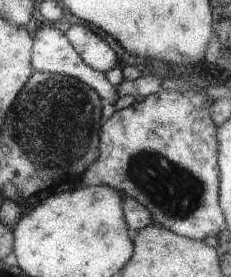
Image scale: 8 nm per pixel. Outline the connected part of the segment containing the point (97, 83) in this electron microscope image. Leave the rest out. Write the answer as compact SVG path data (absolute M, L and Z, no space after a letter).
M48 23L41 26L34 35L34 70L43 71L46 73L57 73L67 75L87 83L93 87L103 98L105 102L116 103L118 95L116 86L108 79L107 74L101 71L96 71L91 68L83 57L77 52L73 43L66 37L66 33L57 28L49 27Z

